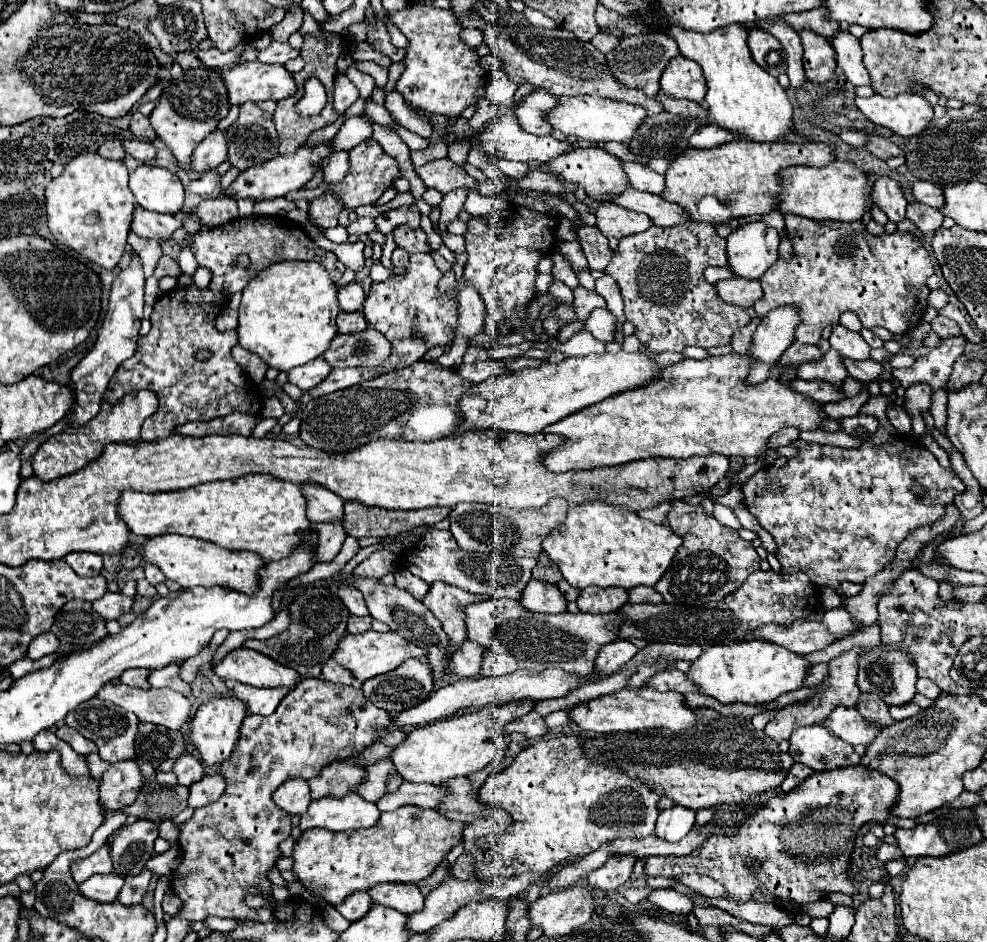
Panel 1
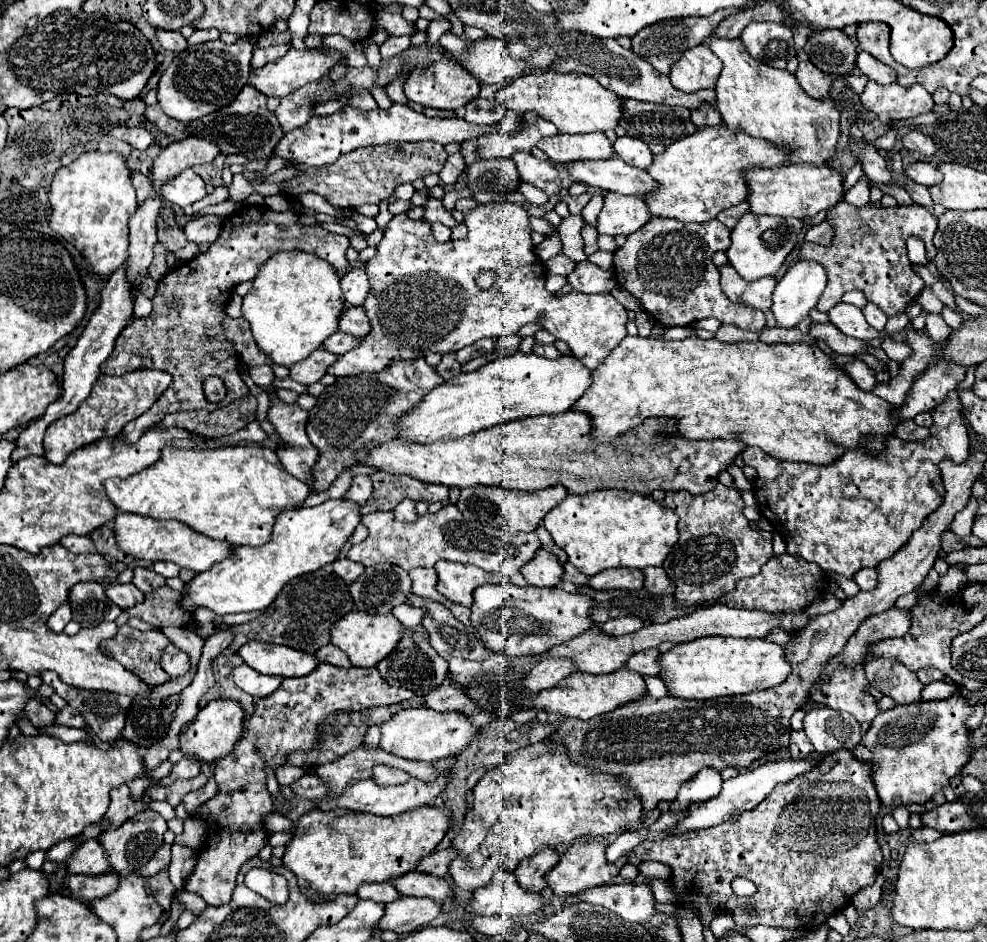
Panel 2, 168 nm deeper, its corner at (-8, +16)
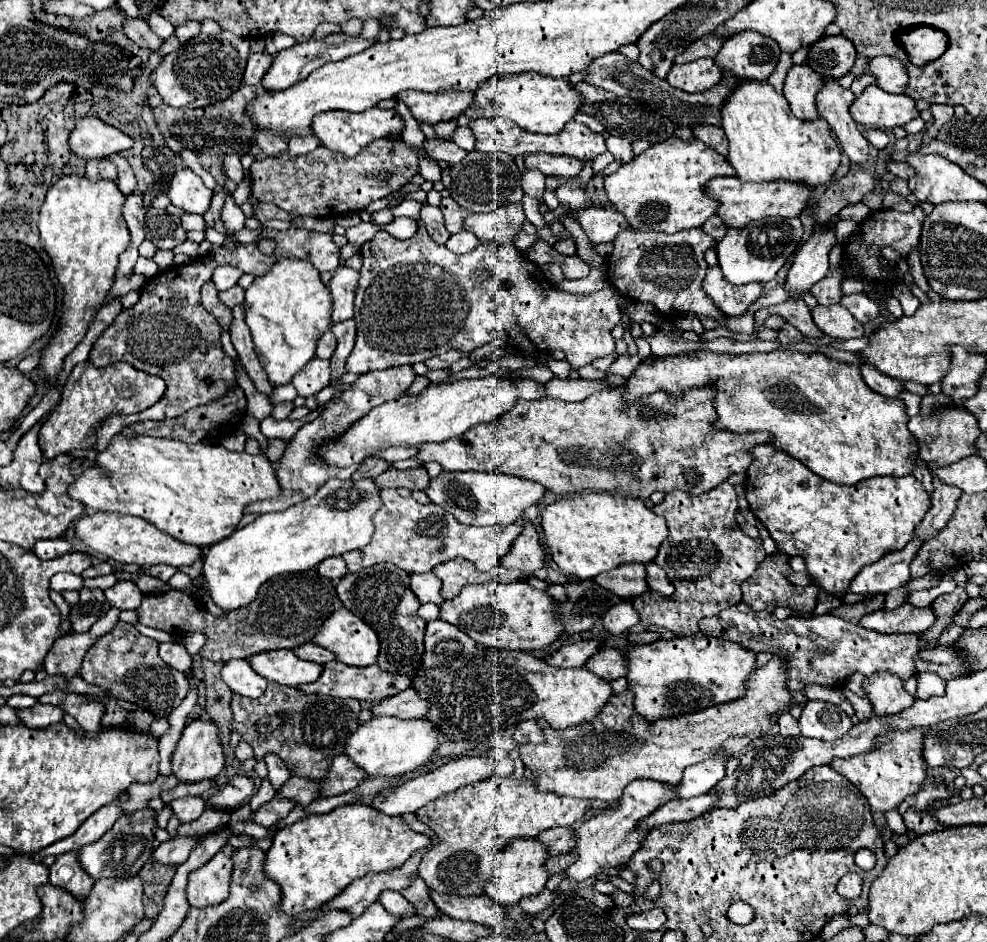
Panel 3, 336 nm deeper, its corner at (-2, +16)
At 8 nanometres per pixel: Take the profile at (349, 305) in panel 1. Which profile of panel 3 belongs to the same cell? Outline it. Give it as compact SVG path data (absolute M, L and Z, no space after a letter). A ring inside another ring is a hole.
M341 266L335 270L329 290L333 296L333 322L341 322L353 318L353 298L359 282L359 270Z

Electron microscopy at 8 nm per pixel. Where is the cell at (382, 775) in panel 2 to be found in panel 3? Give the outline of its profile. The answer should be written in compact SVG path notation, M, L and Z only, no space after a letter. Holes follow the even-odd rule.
M345 754L335 756L333 764L331 764L331 772L325 776L323 780L323 796L337 796L343 794L347 790L357 788L357 784L361 780L365 780L367 776L363 776L359 772L359 768L355 768L355 764L351 764L351 760L347 760Z

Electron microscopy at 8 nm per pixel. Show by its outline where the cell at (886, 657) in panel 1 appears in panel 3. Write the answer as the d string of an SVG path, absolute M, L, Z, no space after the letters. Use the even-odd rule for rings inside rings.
M875 672L875 676L867 676L863 680L863 688L873 704L875 716L903 712L903 708L915 702L915 696L903 688L903 680L899 680L899 676L891 676L891 672Z

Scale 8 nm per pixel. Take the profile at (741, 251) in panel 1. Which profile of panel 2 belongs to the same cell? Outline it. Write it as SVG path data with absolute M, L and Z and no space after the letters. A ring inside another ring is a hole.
M747 212L737 226L731 230L731 246L727 250L729 264L739 272L747 282L775 276L783 266L789 252L797 246L805 224L797 218L779 218L779 216L753 216Z

